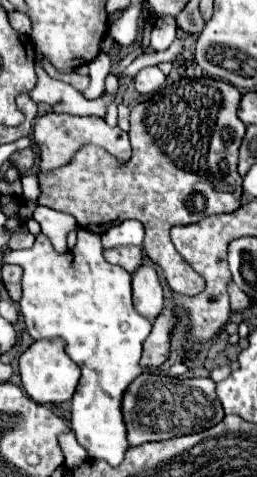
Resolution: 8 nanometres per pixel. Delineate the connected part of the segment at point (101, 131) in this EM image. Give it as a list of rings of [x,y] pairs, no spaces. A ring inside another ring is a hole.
[[[46,114],[46,116],[42,116],[42,118],[36,120],[36,126],[34,126],[34,142],[36,142],[38,150],[40,150],[40,170],[42,172],[50,172],[50,170],[62,168],[66,162],[70,164],[70,160],[78,152],[78,148],[82,148],[86,144],[94,144],[94,146],[100,146],[100,148],[108,150],[122,164],[126,160],[130,160],[128,134],[124,130],[118,130],[118,128],[108,126],[104,122],[104,118],[100,118],[100,116]]]

